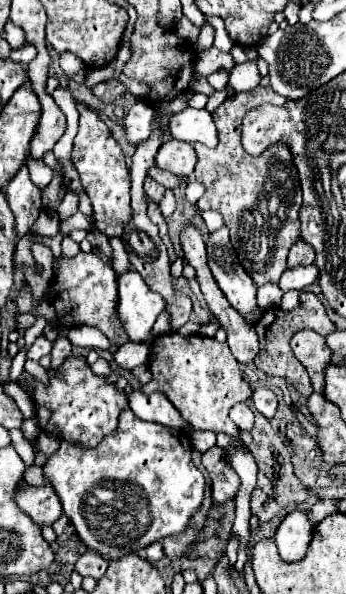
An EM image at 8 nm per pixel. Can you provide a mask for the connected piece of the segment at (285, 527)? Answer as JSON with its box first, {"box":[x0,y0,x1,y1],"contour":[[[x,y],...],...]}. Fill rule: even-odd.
{"box":[274,510,312,562],"contour":[[[300,510],[288,512],[274,532],[274,542],[278,546],[282,560],[288,562],[302,560],[304,552],[308,550],[310,534],[312,534],[312,524],[308,516]]]}

